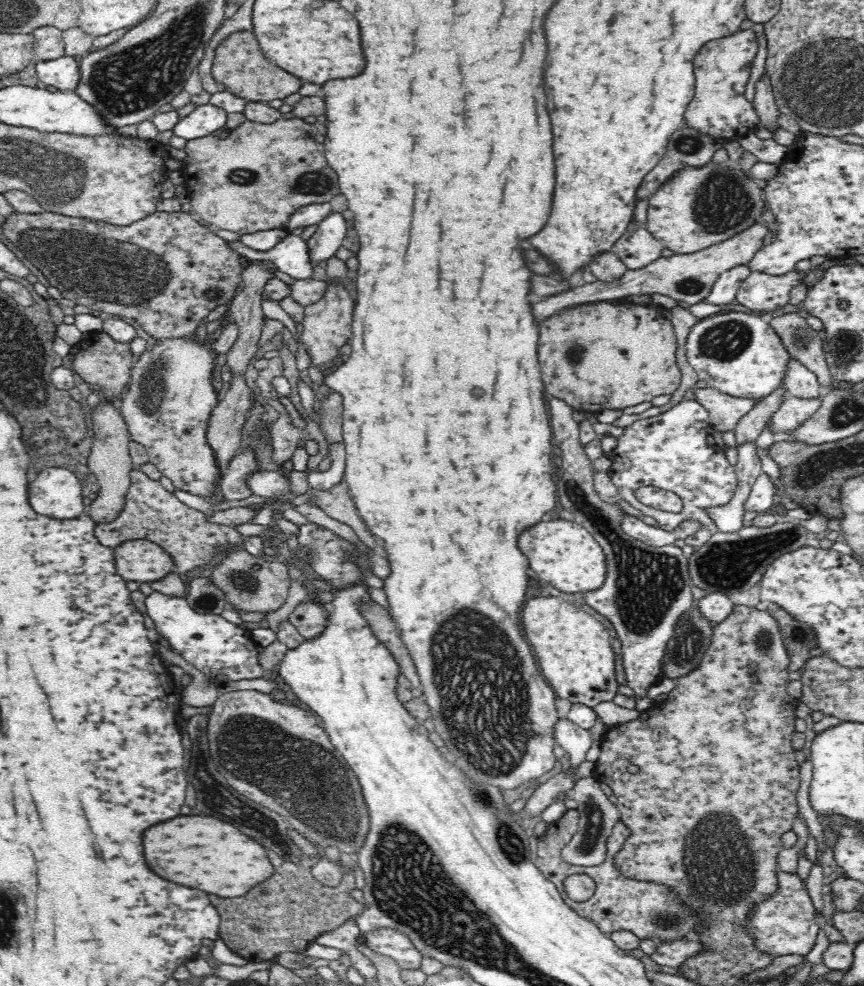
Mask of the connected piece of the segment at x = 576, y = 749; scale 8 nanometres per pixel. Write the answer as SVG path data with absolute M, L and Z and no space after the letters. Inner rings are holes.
M567 717L559 718L554 725L555 744L570 754L570 767L577 768L585 761L586 752L592 746L590 730L580 728Z

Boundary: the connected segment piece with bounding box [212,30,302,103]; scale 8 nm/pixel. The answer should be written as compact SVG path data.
M250 30L238 31L226 37L215 50L214 64L212 66L213 78L225 87L230 88L232 95L252 102L269 102L274 98L286 98L302 86L300 78L294 78L294 74L288 74L286 70L270 64L260 46L258 40Z

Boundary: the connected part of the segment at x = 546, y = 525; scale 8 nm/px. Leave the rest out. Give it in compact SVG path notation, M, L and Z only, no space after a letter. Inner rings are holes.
M553 518L552 522L538 522L536 526L530 526L518 536L518 546L530 560L530 568L546 580L548 585L552 585L562 592L588 592L602 588L606 580L606 558L603 548L599 546L596 539L574 520L562 520L562 518Z

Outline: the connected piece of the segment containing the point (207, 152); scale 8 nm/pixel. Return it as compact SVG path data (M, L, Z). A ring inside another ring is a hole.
M294 117L280 118L271 124L247 120L229 134L210 134L188 141L184 147L187 158L182 169L193 213L213 229L230 230L241 235L284 226L298 206L330 202L341 190L337 174L325 157L323 142L326 134L325 124L318 121L308 124L304 119ZM294 194L296 204L282 204L288 198L294 198Z

